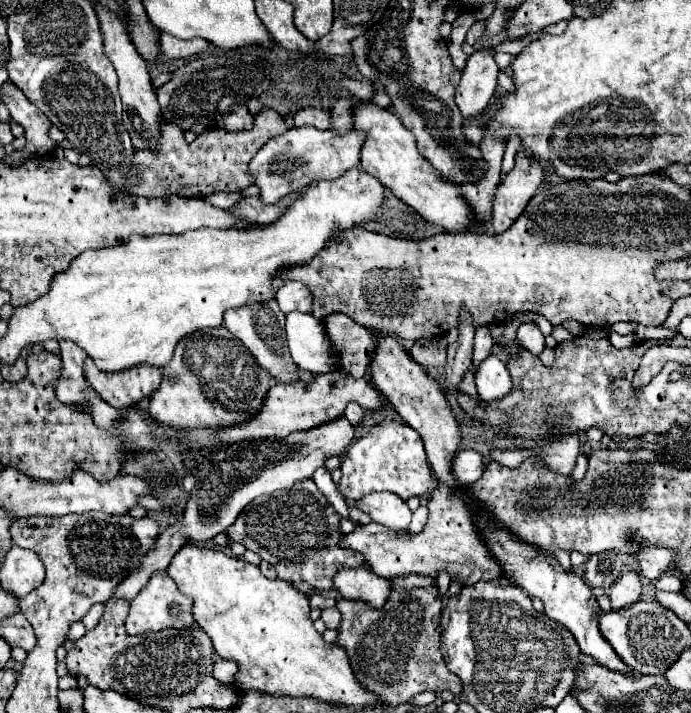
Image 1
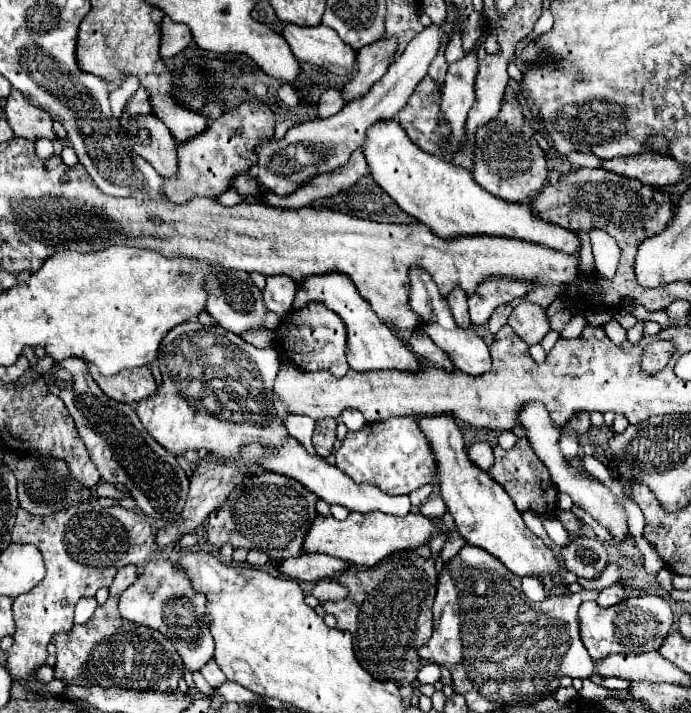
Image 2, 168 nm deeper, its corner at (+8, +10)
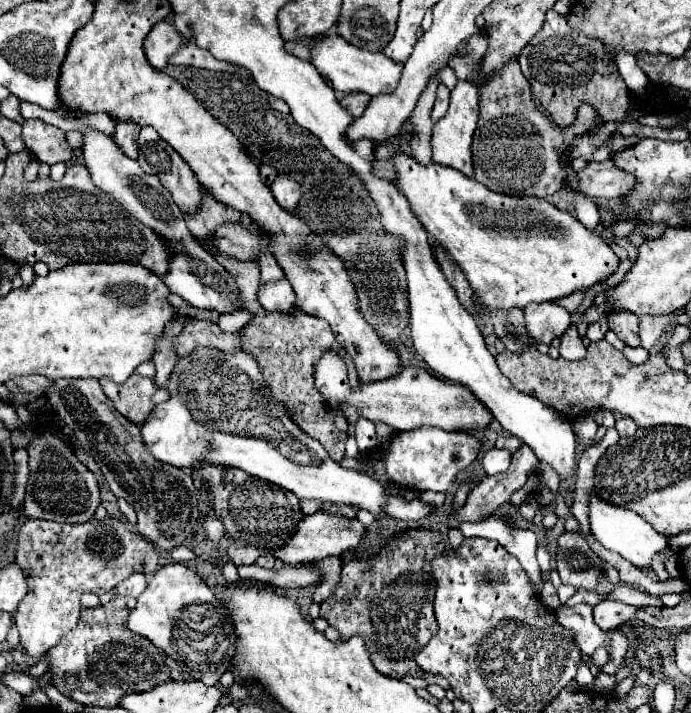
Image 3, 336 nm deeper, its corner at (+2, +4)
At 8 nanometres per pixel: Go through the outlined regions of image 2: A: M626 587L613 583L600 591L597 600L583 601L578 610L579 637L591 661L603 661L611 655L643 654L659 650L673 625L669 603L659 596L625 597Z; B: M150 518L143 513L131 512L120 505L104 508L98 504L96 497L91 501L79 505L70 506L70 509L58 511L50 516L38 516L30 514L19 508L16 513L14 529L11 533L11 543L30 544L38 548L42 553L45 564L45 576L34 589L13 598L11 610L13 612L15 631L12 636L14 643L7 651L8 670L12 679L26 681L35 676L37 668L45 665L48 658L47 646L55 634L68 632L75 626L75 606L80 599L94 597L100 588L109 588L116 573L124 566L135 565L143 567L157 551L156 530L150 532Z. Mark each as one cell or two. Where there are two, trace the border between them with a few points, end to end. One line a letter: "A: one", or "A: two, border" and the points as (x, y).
A: two, border (625, 597), (616, 604), (605, 608), (594, 601)
B: one

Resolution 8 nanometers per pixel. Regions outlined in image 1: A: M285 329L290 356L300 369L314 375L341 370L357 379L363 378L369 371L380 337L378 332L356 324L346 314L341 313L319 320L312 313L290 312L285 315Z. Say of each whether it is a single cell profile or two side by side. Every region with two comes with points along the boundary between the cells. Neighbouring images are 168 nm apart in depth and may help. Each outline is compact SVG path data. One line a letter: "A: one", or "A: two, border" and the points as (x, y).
A: two, border (323, 320), (323, 327), (339, 361), (339, 369)

